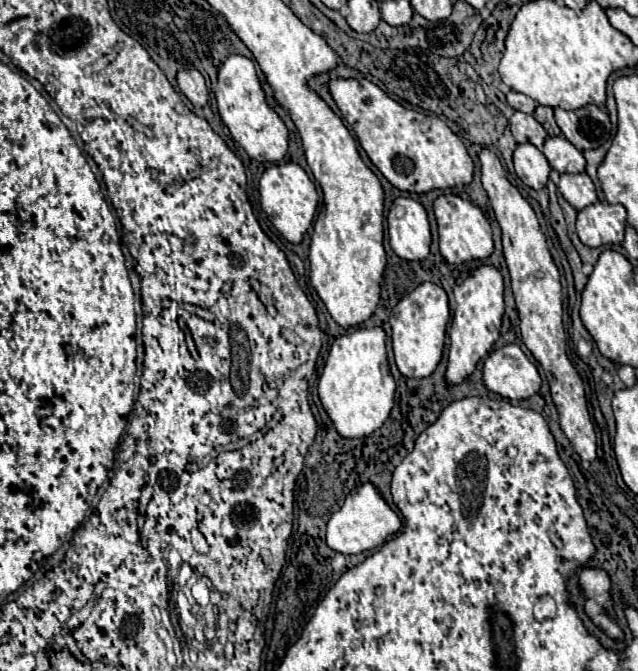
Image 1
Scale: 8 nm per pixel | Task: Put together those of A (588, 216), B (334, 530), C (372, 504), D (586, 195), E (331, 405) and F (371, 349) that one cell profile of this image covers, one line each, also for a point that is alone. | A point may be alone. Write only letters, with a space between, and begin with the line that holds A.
A
B C
D
E F

